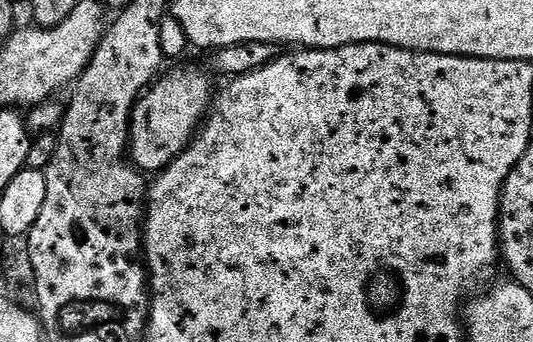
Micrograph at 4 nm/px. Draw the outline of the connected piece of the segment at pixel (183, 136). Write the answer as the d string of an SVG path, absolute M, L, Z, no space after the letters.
M191 67L188 71L175 71L172 75L164 74L150 89L143 92L140 100L135 105L134 111L131 112L131 137L129 140L129 159L134 163L140 171L144 173L158 173L172 163L179 154L186 149L191 140L195 138L197 132L200 130L201 124L206 120L212 106L213 106L213 90L211 91L211 79L203 71L198 71L197 68Z

